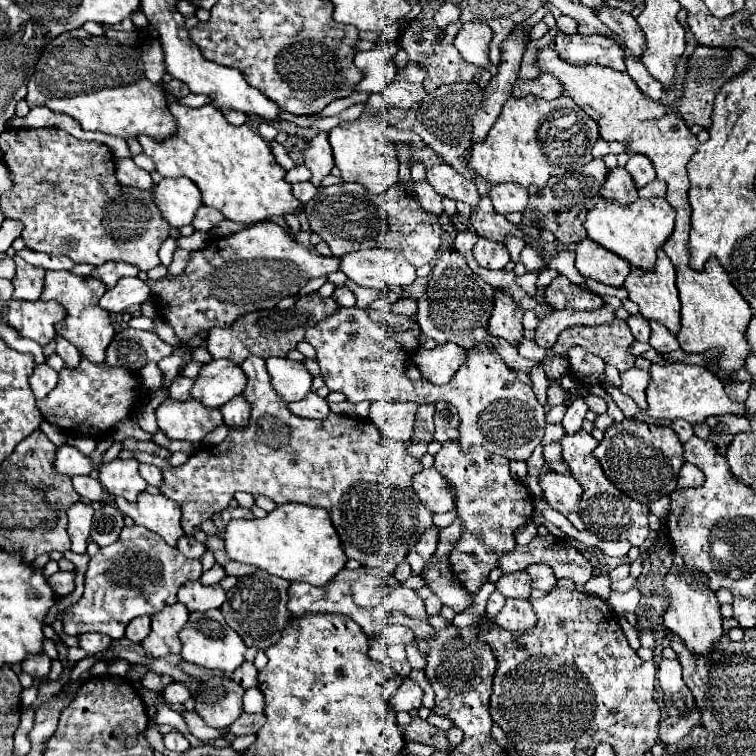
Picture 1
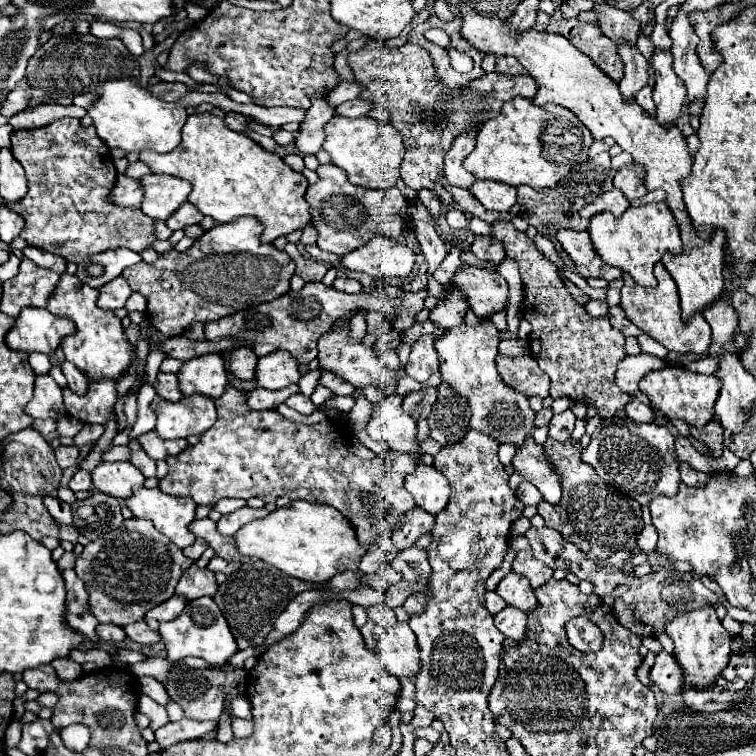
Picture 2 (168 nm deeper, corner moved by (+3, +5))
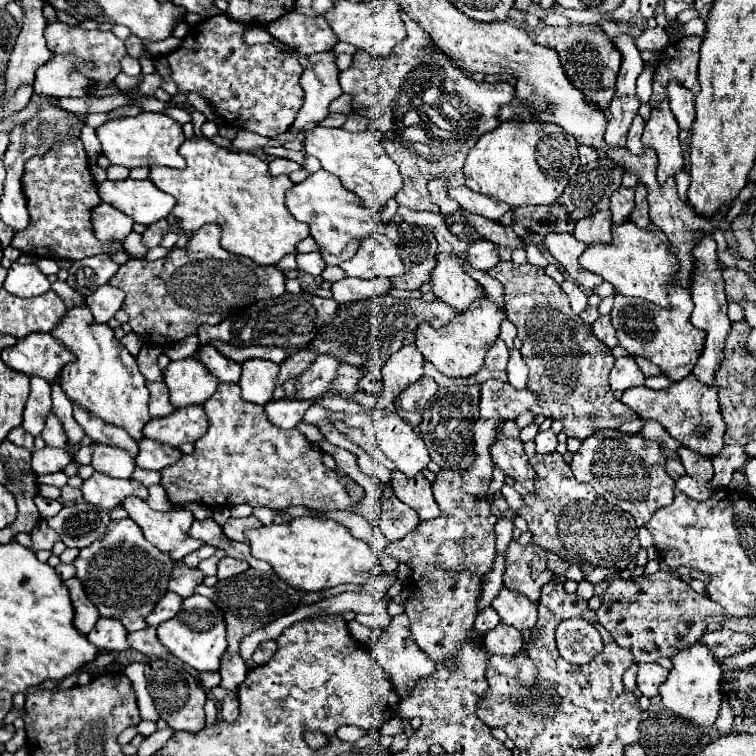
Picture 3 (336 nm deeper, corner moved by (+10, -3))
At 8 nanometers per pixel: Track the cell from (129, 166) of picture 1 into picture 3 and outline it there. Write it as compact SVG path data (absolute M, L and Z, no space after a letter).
M100 203L92 211L92 233L98 241L124 241L132 231L134 221L108 203Z

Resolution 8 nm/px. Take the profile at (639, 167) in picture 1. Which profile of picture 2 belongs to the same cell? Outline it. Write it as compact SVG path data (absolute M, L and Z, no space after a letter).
M631 163L631 165L625 165L617 171L617 175L613 179L613 185L619 187L627 195L627 199L631 201L631 199L643 197L647 193L643 177L645 177L643 167L639 167L639 163Z

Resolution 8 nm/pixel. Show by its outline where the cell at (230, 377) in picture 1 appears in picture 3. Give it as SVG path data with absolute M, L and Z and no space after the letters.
M192 357L170 361L164 371L164 383L170 391L170 403L176 409L204 405L204 401L212 397L218 387L218 379Z

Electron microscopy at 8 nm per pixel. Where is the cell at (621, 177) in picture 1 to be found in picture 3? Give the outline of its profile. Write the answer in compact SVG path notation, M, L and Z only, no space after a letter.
M598 211L598 213L590 215L590 217L580 219L580 223L576 223L574 237L576 237L578 241L586 243L588 247L594 245L594 243L608 245L608 243L612 243L610 227L612 227L610 211Z

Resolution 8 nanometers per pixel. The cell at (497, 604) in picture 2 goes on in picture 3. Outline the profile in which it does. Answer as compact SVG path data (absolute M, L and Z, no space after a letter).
M488 607L488 611L480 611L480 615L476 615L474 627L478 633L486 635L492 627L496 627L500 623L500 617L496 615L496 611L492 611L492 607Z

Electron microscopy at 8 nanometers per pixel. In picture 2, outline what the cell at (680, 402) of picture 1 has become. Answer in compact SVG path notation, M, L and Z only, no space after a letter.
M667 365L665 369L651 371L639 381L639 391L647 393L651 403L669 419L683 419L687 425L703 429L713 419L713 405L719 395L719 379L715 375L703 375L687 371L685 367Z

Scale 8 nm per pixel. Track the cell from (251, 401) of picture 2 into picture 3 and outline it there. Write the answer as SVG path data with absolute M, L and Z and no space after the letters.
M318 355L318 359L304 371L298 375L298 395L300 399L312 399L320 393L324 393L332 379L336 377L336 369L338 369L340 361L332 355Z

